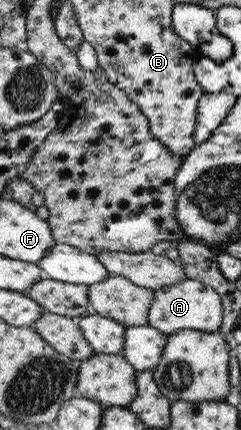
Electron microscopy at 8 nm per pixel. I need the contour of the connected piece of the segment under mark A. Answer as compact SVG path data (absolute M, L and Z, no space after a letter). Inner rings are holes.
M185 278L175 285L155 289L154 303L151 303L149 325L158 329L166 336L173 335L175 331L195 329L197 331L217 332L222 327L225 307L222 298L215 288L199 280Z

